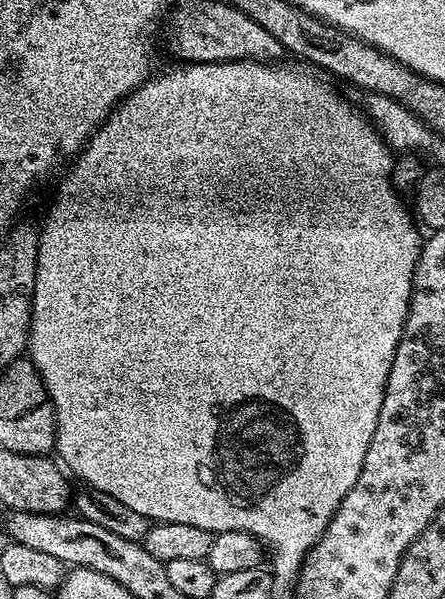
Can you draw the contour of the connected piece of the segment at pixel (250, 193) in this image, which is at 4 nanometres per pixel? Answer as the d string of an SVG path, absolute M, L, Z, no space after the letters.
M227 60L227 61L226 61L226 62L218 62L218 63L217 63L217 64L190 64L190 63L185 63L185 64L184 64L184 65L183 65L183 66L176 66L176 67L180 67L180 68L172 68L172 69L170 69L170 70L169 70L169 72L164 72L164 73L162 73L162 74L161 74L161 76L159 76L159 74L156 74L156 75L153 75L153 76L152 76L152 77L151 77L151 78L149 78L149 79L147 79L147 80L145 80L145 81L144 81L144 83L143 83L143 84L141 84L141 85L140 85L140 87L139 87L139 88L135 88L135 89L134 89L134 90L133 90L133 91L132 91L132 93L130 93L130 94L129 94L129 95L128 95L128 97L127 97L127 98L126 98L126 99L125 99L125 100L122 100L122 101L120 101L120 103L119 103L119 104L117 104L117 105L116 105L116 107L115 107L115 108L113 108L113 109L112 109L112 113L110 113L110 114L109 114L109 116L108 116L108 117L107 117L107 118L105 118L105 119L104 119L104 123L103 123L103 124L101 124L101 125L100 125L100 127L99 127L99 128L97 128L97 129L96 129L96 133L95 133L95 134L94 134L94 135L92 135L92 137L90 137L90 138L89 138L89 139L88 139L88 143L87 143L87 144L85 144L85 145L84 145L84 147L83 147L83 149L82 149L82 151L81 151L81 152L80 152L80 153L79 153L79 155L77 155L77 156L76 156L76 157L75 157L75 159L73 159L73 160L76 160L76 159L77 159L77 160L76 160L76 161L74 161L74 162L73 162L73 164L72 164L72 169L70 169L70 170L69 170L69 172L68 172L68 173L66 173L66 174L65 174L65 176L64 176L64 181L62 181L62 182L61 182L61 184L60 184L60 185L58 185L58 186L57 186L57 188L56 188L56 197L54 197L54 198L53 198L53 200L52 200L52 205L50 205L50 206L49 206L49 208L48 208L48 217L46 217L46 218L45 218L45 220L44 220L44 225L43 225L43 224L42 224L42 223L41 223L41 224L40 224L40 225L39 225L39 228L38 228L38 231L39 231L39 234L40 234L40 241L39 241L39 242L38 242L38 258L37 258L37 259L36 259L36 277L35 277L35 278L34 278L34 294L33 294L33 295L32 295L32 321L31 321L31 322L30 322L30 326L29 326L29 327L28 327L28 346L27 346L27 349L26 349L26 356L27 356L27 359L29 359L29 360L31 360L31 361L32 361L32 365L33 365L33 366L35 366L35 367L36 367L36 369L37 369L37 370L38 370L38 374L39 374L39 375L40 375L40 377L41 377L41 378L42 378L42 382L43 382L43 383L44 383L44 385L45 385L45 386L46 386L46 390L47 390L47 391L48 391L48 400L49 400L49 402L51 402L51 404L52 404L52 405L53 405L53 406L54 406L54 414L55 414L55 415L56 415L56 447L55 447L55 449L54 449L54 452L55 452L55 455L56 455L56 456L57 456L57 457L58 457L58 460L59 460L59 463L60 463L60 464L61 464L61 465L63 465L63 467L64 467L64 468L65 468L65 469L67 469L67 471L68 471L68 472L69 472L69 473L71 473L71 475L72 475L72 476L73 476L73 477L75 477L75 476L74 476L74 475L76 475L76 476L77 476L77 478L78 478L78 479L80 479L80 480L85 480L85 481L84 481L84 482L83 482L83 483L84 483L84 484L85 484L85 485L87 485L87 487L90 487L90 488L93 488L93 489L94 489L94 490L98 490L98 491L99 491L99 492L101 492L101 493L102 493L102 494L110 494L110 498L118 498L118 502L123 502L123 503L124 503L124 504L125 504L125 505L126 505L126 506L130 506L130 510L138 510L138 514L142 514L142 515L143 515L143 516L145 516L145 518L147 518L147 520L148 520L148 521L149 521L149 522L159 522L159 523L162 523L162 524L165 524L165 523L166 523L166 522L186 522L186 526L198 526L198 530L206 530L206 531L207 531L207 532L211 532L211 533L213 533L213 534L215 534L215 533L217 533L217 532L225 532L225 531L226 531L226 530L242 530L242 531L243 531L243 532L249 532L249 533L250 533L250 534L254 534L254 538L258 538L258 539L259 539L259 540L260 540L260 543L261 543L261 544L263 544L263 545L264 545L264 547L265 547L265 549L267 549L267 551L268 551L268 552L269 552L269 553L270 553L270 571L271 571L271 573L272 573L272 575L273 575L273 577L275 577L275 579L276 579L276 580L277 580L277 581L280 581L280 580L288 580L288 582L292 582L292 581L295 581L295 579L296 579L296 576L297 576L297 575L298 575L298 573L300 573L300 565L301 565L301 564L303 564L303 563L304 563L304 555L305 555L305 554L306 554L306 553L307 553L307 552L309 552L309 550L310 550L310 549L311 549L311 548L313 548L313 546L315 546L315 545L316 545L316 543L317 543L317 542L318 542L318 538L322 538L322 534L323 534L323 533L324 533L324 531L325 531L325 530L326 530L326 526L327 526L327 525L328 525L328 524L329 524L329 522L331 522L331 520L332 520L332 519L333 519L333 518L334 518L334 514L335 514L335 513L336 513L336 511L337 511L337 510L338 510L338 506L339 506L339 505L340 505L340 503L341 503L341 502L342 502L342 498L346 498L346 494L350 494L350 486L354 486L354 482L358 482L358 474L362 474L362 462L363 462L363 461L364 461L364 459L365 459L365 458L366 458L366 450L370 450L370 438L374 438L374 426L378 426L378 414L379 414L379 413L380 413L380 411L381 411L381 410L382 410L382 398L383 398L383 397L384 397L384 391L385 391L385 390L386 390L386 378L390 378L390 366L391 366L391 365L392 365L392 363L393 363L393 362L394 362L394 354L395 354L395 353L396 353L396 351L397 351L397 350L398 350L398 342L399 342L399 341L400 341L400 339L401 339L401 338L402 338L402 326L403 326L403 325L404 325L404 322L405 322L405 320L406 320L406 314L407 314L407 313L408 313L408 307L409 307L409 306L410 306L410 298L411 298L411 297L412 297L412 278L413 278L413 272L414 272L414 266L415 266L415 265L416 265L416 262L417 262L417 258L419 258L419 256L420 256L420 246L421 246L421 243L422 243L422 235L421 235L421 236L420 236L420 232L421 232L421 229L420 229L420 228L419 228L419 227L418 227L418 224L417 224L417 221L416 221L416 220L415 220L415 219L414 219L414 216L413 216L413 213L412 213L412 212L411 212L411 211L410 211L410 208L409 208L409 205L408 205L408 208L407 208L407 206L406 206L406 205L404 205L404 204L407 204L407 203L405 203L405 201L404 201L404 200L403 200L403 199L402 199L402 197L401 197L401 195L400 195L400 193L399 193L399 192L397 192L397 191L396 191L396 189L395 189L395 188L393 188L393 187L392 187L392 162L393 162L393 159L394 159L394 153L393 153L393 151L392 151L392 149L391 149L391 148L389 148L389 147L388 147L388 145L387 145L387 144L385 144L385 143L384 143L384 140L383 140L383 138L381 138L381 136L380 136L380 134L379 134L379 132L377 132L377 131L376 131L376 129L375 129L375 128L373 128L373 126L372 126L372 121L371 121L371 120L369 120L369 119L368 119L368 117L367 117L367 115L365 115L365 113L364 113L364 112L363 112L363 111L361 111L361 109L360 109L360 108L359 108L359 107L356 107L356 108L357 108L357 109L356 109L356 108L352 108L352 104L351 104L351 102L350 102L350 101L348 101L348 100L343 100L343 98L342 98L342 97L340 97L340 96L339 96L339 94L338 94L338 93L336 93L336 92L335 92L335 90L334 90L334 89L332 89L332 88L331 88L331 86L330 86L330 85L328 85L328 84L327 84L327 82L326 82L326 81L324 81L324 80L323 80L323 78L324 78L324 79L325 79L325 77L324 77L324 76L323 76L323 75L320 75L320 74L317 74L317 73L316 73L316 72L315 72L315 71L312 71L312 70L309 70L309 69L308 69L308 68L307 68L307 67L304 67L304 68L305 68L305 69L304 69L304 68L287 68L287 66L286 66L286 65L284 65L284 62L261 62L261 61L259 61L259 60Z

